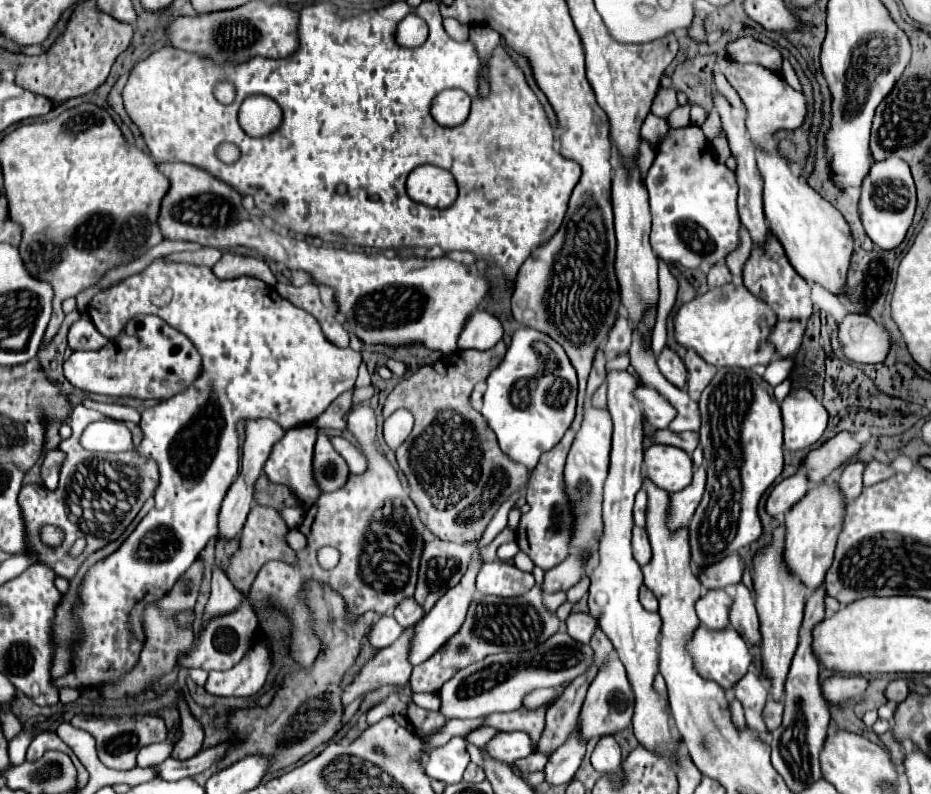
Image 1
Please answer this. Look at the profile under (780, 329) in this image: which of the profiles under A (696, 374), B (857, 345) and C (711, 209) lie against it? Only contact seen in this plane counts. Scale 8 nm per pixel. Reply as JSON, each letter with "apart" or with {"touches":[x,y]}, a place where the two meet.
{"A":"apart","B":"apart","C":"apart"}

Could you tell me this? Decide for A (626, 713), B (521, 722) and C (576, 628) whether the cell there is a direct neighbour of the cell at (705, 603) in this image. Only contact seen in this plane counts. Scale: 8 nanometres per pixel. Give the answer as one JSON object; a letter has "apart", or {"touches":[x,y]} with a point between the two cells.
{"A":"apart","B":"apart","C":"apart"}

